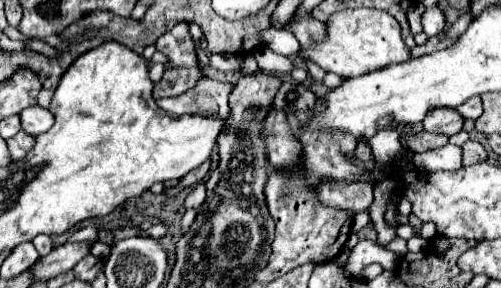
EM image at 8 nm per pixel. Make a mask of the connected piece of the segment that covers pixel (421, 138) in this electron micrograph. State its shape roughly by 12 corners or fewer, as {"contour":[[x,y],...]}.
{"contour":[[409,133],[400,142],[416,154],[442,147],[449,142],[445,135]]}

